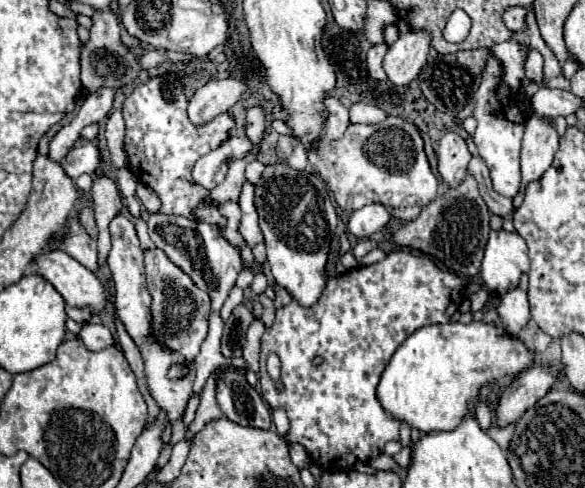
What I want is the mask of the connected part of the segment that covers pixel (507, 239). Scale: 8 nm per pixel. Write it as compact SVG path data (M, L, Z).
M491 231L481 265L483 283L497 293L507 293L519 285L519 277L529 273L527 245L521 235Z

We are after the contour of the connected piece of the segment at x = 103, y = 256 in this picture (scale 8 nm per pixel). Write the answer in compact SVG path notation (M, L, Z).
M95 177L93 179L93 209L95 209L95 221L97 221L97 229L99 229L99 265L103 265L107 261L109 249L111 249L111 237L109 237L109 221L117 215L117 211L121 209L121 197L117 191L117 185L113 179L109 177Z

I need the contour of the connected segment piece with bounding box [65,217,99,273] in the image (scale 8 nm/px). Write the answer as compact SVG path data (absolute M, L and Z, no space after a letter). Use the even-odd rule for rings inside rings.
M71 217L67 223L67 235L65 235L65 251L77 259L81 265L85 265L89 271L97 273L97 249L95 241L81 229L77 217Z

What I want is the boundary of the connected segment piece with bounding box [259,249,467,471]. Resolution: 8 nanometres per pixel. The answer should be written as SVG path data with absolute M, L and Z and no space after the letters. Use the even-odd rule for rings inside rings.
M399 249L399 251L391 251L381 263L361 265L361 267L355 267L355 269L351 269L351 271L339 275L339 277L329 279L329 281L327 281L327 287L325 287L325 291L323 291L323 295L321 295L321 299L319 299L313 307L307 307L307 309L305 309L305 307L297 305L295 301L291 301L289 305L285 305L283 309L279 309L273 327L267 329L267 331L263 333L263 337L261 337L261 371L259 371L259 383L261 383L261 395L263 395L263 399L265 399L273 409L277 409L277 407L285 409L285 413L287 413L287 417L289 417L291 429L289 429L289 433L287 433L285 439L287 439L289 443L301 443L301 445L307 449L307 453L311 455L311 459L313 459L317 465L321 465L323 469L327 469L327 471L349 469L349 467L353 467L355 463L369 461L369 459L377 457L379 453L383 453L383 447L385 447L387 441L397 441L397 439L399 439L399 421L395 421L395 419L381 407L381 403L377 401L375 389L377 389L379 377L381 377L385 365L389 363L391 355L395 353L395 349L405 341L405 337L409 337L409 335L411 335L413 331L417 331L419 327L433 325L433 323L449 323L449 321L451 321L451 315L459 309L459 305L461 305L461 301L463 301L463 289L465 289L465 285L467 285L467 279L463 279L463 277L459 277L459 275L447 271L447 269L439 269L425 253L421 253L421 251L411 251L411 249ZM269 353L277 353L277 357L279 357L279 361L281 361L281 381L283 381L283 385L285 385L285 391L281 391L281 393L275 389L275 383L273 383L273 379L269 377L267 367L265 367ZM315 355L321 355L321 357L323 357L323 363L321 363L319 367L313 365L313 357L315 357Z

